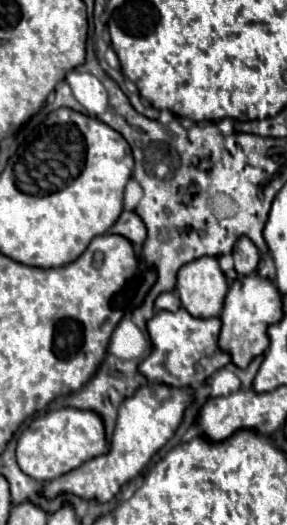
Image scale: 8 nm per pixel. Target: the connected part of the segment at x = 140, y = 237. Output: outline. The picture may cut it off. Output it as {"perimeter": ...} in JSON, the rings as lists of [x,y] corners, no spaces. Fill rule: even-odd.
{"perimeter":[[[124,210],[120,214],[120,218],[116,220],[116,224],[108,232],[126,236],[136,248],[140,248],[144,244],[144,240],[146,240],[146,226],[144,226],[142,218],[134,210]]]}

